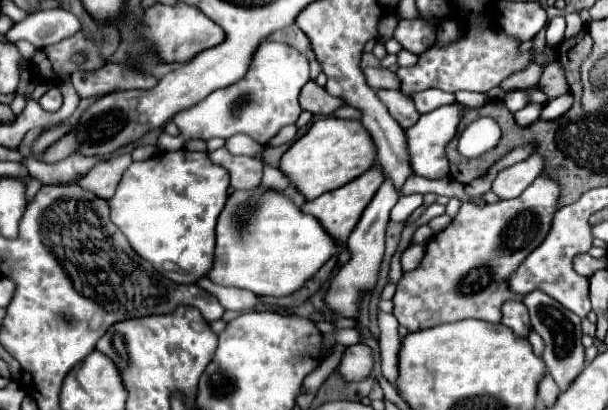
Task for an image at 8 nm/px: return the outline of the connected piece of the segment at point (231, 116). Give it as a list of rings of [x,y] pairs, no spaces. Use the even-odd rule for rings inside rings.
[[[264,41],[256,49],[252,65],[240,81],[230,87],[212,91],[204,101],[196,103],[190,109],[178,111],[174,115],[174,123],[180,129],[179,135],[170,138],[170,144],[163,144],[163,138],[158,138],[157,147],[161,151],[175,151],[182,149],[190,139],[226,139],[236,133],[246,133],[254,141],[266,145],[280,127],[296,123],[302,111],[298,105],[298,93],[306,85],[306,81],[310,81],[308,59],[302,57],[302,53],[284,43]]]

